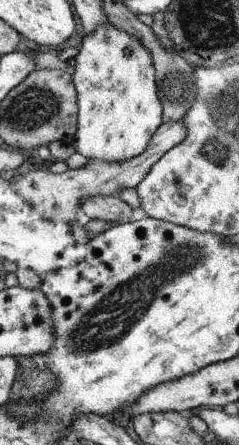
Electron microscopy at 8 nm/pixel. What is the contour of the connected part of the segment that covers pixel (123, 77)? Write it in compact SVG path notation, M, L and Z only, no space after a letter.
M111 23L100 26L93 34L87 34L81 43L77 65L72 72L78 93L77 132L73 148L88 161L100 160L121 164L141 156L157 129L164 123L162 106L157 96L155 69L152 54L135 38L120 31Z

